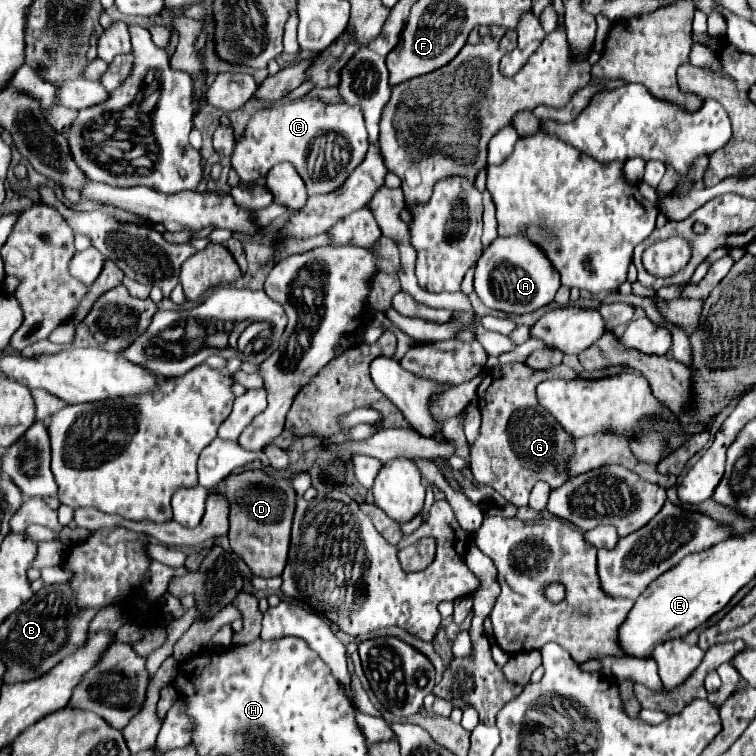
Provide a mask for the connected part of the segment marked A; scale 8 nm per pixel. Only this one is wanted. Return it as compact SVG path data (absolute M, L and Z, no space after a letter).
M499 236L491 242L481 258L477 260L475 270L475 292L479 294L481 302L491 310L503 310L509 314L527 314L539 310L541 306L553 302L559 286L561 276L555 272L547 254L527 236Z

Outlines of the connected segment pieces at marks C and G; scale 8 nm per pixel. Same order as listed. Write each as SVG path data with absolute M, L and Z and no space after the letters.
M293 100L259 110L235 146L231 164L241 182L249 184L265 176L275 164L291 162L303 178L309 196L337 190L367 154L367 130L363 112L349 104L325 104L321 100Z
M503 364L489 370L489 374L483 378L483 382L477 388L479 396L479 410L481 410L481 434L475 440L475 446L471 446L471 472L479 484L487 484L493 490L497 490L505 500L515 504L517 508L527 506L529 492L535 486L535 482L543 480L551 488L561 486L567 476L563 476L563 460L571 456L571 444L573 438L559 428L559 424L553 422L551 414L537 414L537 398L535 398L535 386L547 378L575 378L577 372L564 364L551 371L537 371L529 368L527 364Z

